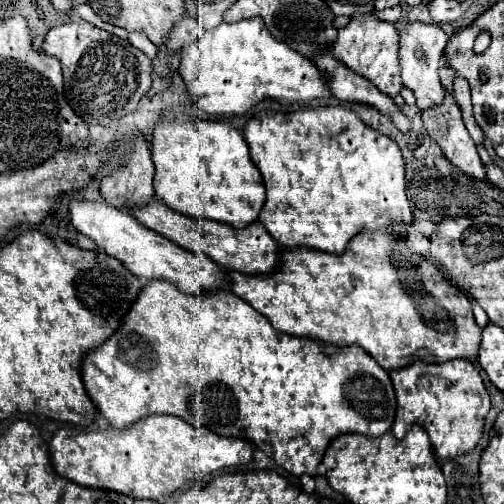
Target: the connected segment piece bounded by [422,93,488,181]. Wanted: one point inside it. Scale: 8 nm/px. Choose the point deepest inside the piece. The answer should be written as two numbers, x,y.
444,124

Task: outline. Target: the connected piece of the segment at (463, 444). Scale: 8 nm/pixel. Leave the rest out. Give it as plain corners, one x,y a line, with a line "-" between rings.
452,359
444,365
428,365
426,361
416,361
418,365
408,365
408,369
398,369
390,373
394,383
398,407
392,425
394,437
402,439
412,423
426,427
434,453
440,461
454,459
472,447
476,447
484,419
490,411
490,397
474,363
464,359

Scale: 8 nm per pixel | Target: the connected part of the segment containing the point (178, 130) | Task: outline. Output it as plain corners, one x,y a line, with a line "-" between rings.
192,115
160,117
160,121
154,127
154,135
150,143
152,143
152,161
156,167
154,191
156,191
156,197
160,197
160,201
164,201
168,207
188,217
210,217
210,219
234,225
236,229
246,227
258,217
266,199
264,181
256,165
252,165
248,143
244,141
242,133
232,123
202,121

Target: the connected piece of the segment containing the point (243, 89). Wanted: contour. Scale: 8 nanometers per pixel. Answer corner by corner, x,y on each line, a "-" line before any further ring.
260,17
238,23
220,23
214,29
206,29
202,37
180,49
178,71
194,101
210,117
242,115
266,97
280,103
330,97
326,79
310,59
296,53
290,45
284,45
284,41
276,41

